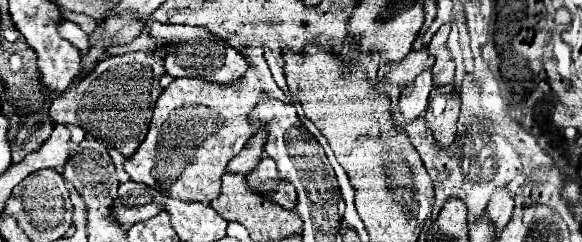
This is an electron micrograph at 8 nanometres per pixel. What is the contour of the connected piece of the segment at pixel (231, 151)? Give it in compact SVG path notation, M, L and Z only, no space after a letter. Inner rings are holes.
M246 48L242 52L250 64L250 70L246 72L246 78L236 84L220 86L220 84L210 84L198 78L176 78L168 88L162 90L156 106L154 106L154 116L146 134L146 140L140 144L136 154L124 162L124 170L130 174L134 182L148 184L150 188L156 188L158 192L170 196L170 198L180 198L180 200L190 200L190 202L202 202L210 204L218 194L220 194L220 178L226 172L226 164L232 156L236 156L246 140L256 132L258 124L248 122L248 114L258 102L258 96L266 92L270 98L290 102L284 92L278 88L274 82L268 64L262 56L262 48Z

